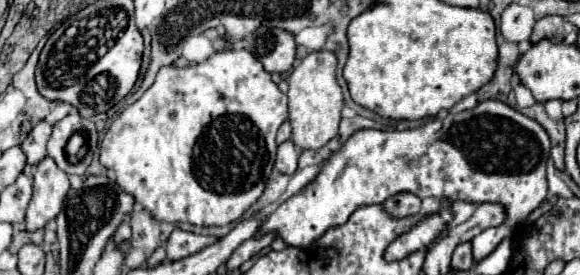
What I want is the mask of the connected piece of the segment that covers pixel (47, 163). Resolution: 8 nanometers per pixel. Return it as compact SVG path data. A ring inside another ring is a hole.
M44 158L34 170L34 196L26 210L26 232L36 232L54 220L64 206L68 190L68 174L52 158Z

